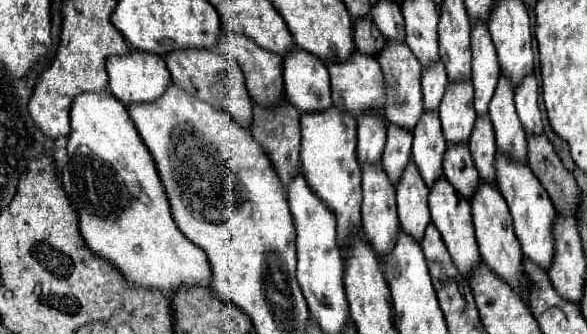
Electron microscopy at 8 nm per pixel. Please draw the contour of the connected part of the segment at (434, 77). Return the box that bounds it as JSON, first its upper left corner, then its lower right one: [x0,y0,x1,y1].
[422,63,448,113]

